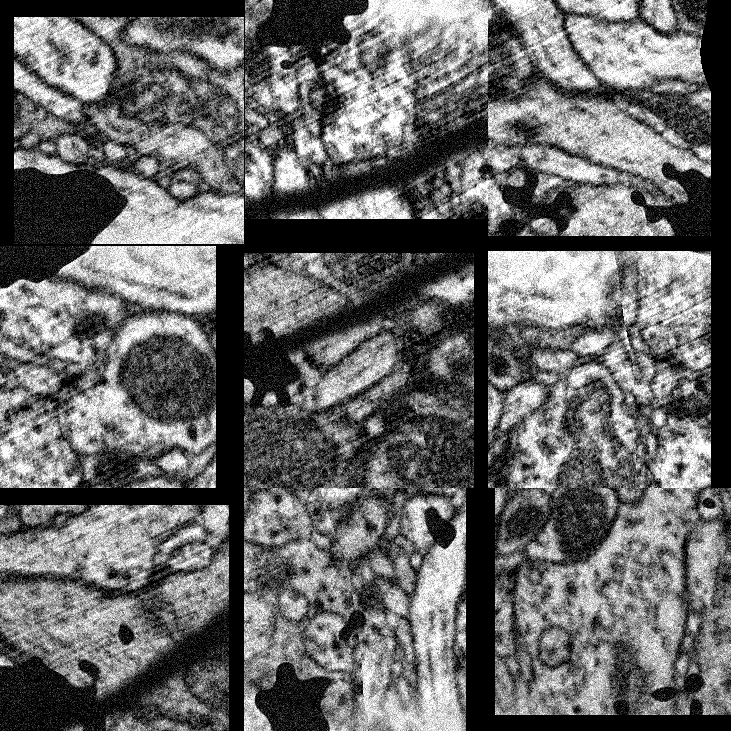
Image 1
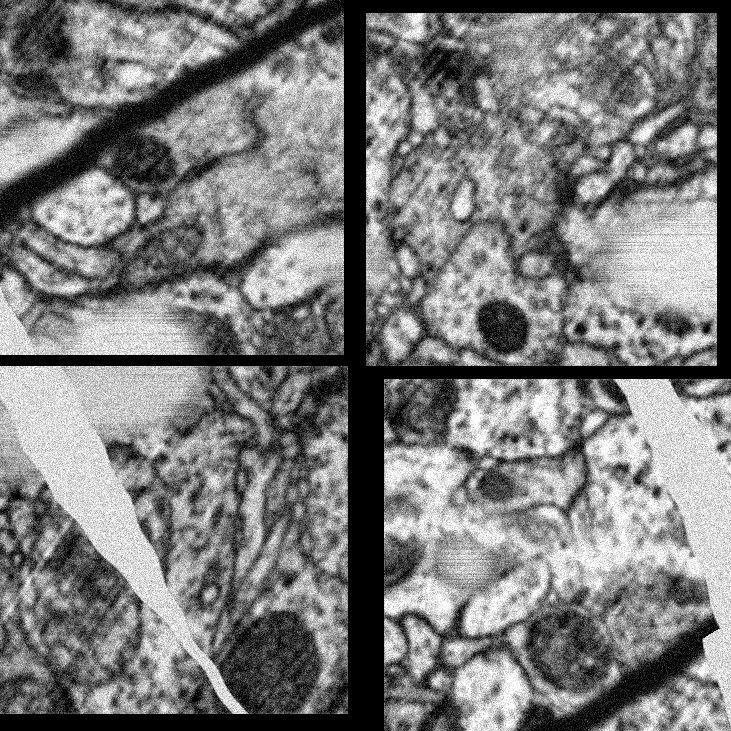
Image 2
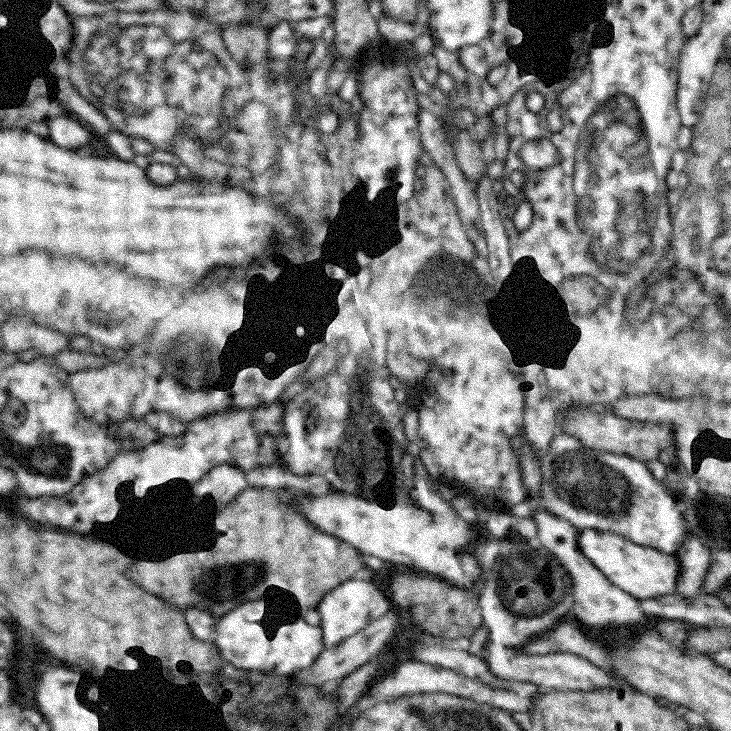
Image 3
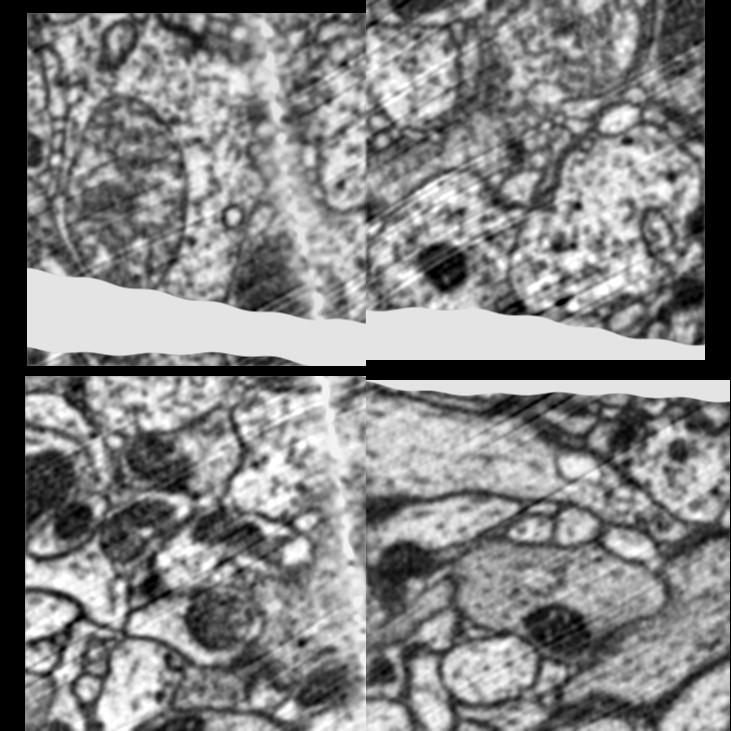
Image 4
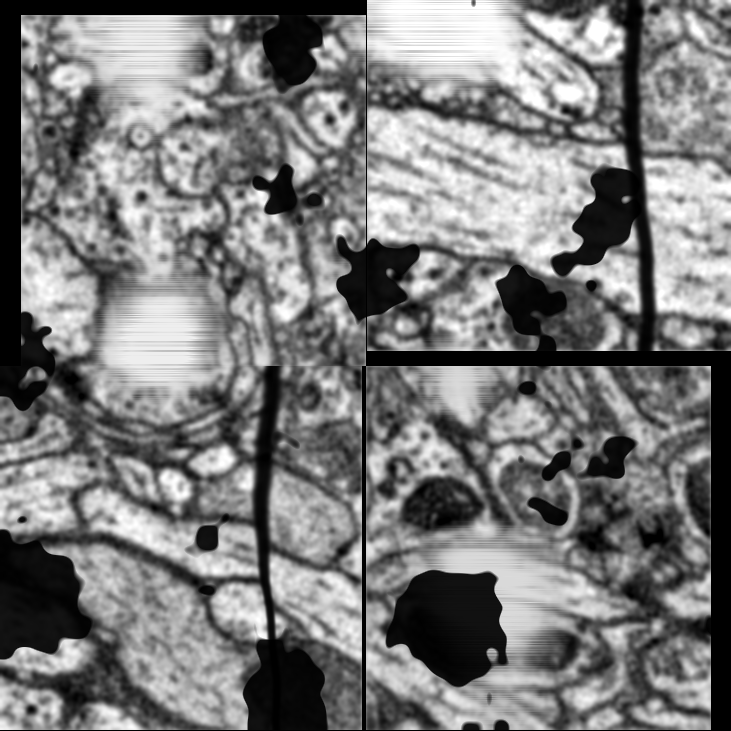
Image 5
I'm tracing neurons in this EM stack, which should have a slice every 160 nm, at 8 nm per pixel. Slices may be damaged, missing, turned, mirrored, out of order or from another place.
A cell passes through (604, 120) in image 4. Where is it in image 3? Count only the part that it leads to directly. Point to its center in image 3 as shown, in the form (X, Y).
(68, 134)

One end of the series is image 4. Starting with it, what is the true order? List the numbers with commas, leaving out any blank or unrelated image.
4, 2, 3, 1, 5

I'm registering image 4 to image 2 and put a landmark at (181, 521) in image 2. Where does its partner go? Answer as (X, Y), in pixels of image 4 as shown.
(186, 155)

